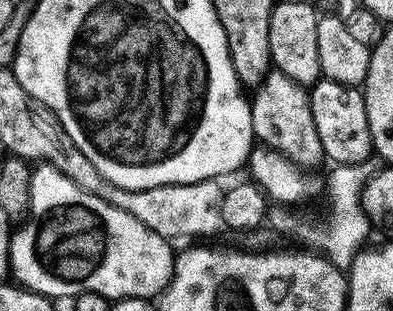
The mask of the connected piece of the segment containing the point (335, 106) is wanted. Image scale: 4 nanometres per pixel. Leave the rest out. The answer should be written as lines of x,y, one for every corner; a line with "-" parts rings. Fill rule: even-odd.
325,78
309,89
310,109
316,122
316,130
322,139
325,159
335,160
335,165
366,164
374,152
374,138
368,124
366,97
357,87
338,84

